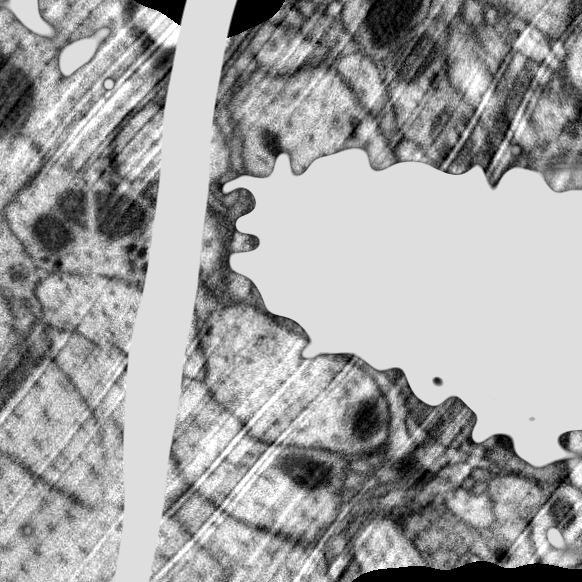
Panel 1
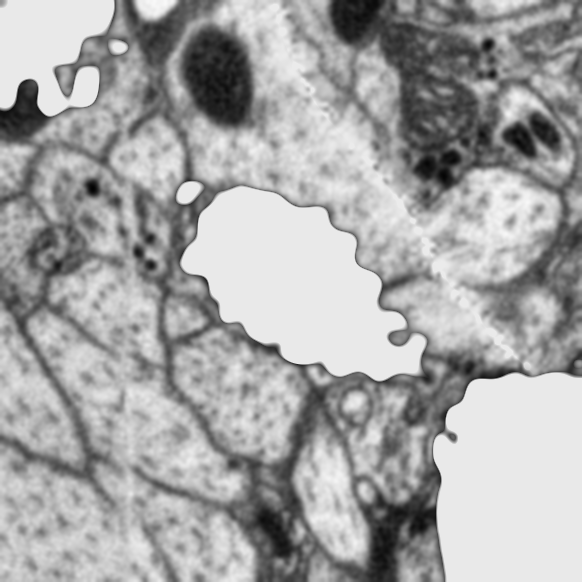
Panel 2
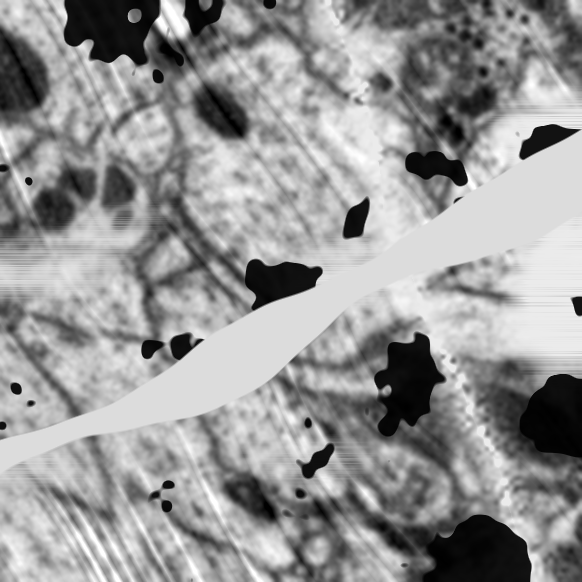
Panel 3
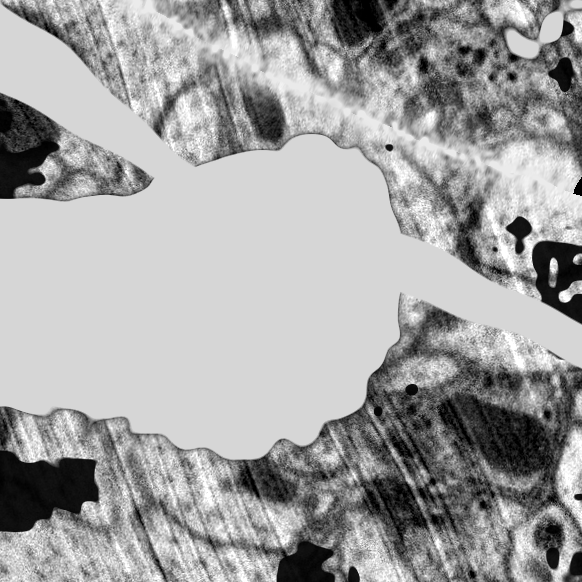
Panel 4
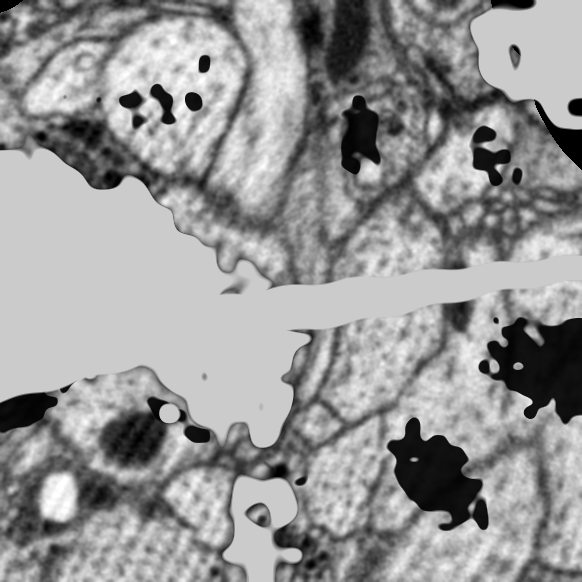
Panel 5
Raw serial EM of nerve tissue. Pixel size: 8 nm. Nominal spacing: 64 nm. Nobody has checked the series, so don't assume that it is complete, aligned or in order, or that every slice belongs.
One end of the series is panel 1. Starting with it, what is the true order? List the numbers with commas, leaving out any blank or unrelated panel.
1, 4, 3, 5, 2

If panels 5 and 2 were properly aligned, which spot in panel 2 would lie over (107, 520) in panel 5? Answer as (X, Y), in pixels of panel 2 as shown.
(134, 46)

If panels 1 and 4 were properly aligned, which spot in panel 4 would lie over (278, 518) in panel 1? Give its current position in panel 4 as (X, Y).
(253, 539)

